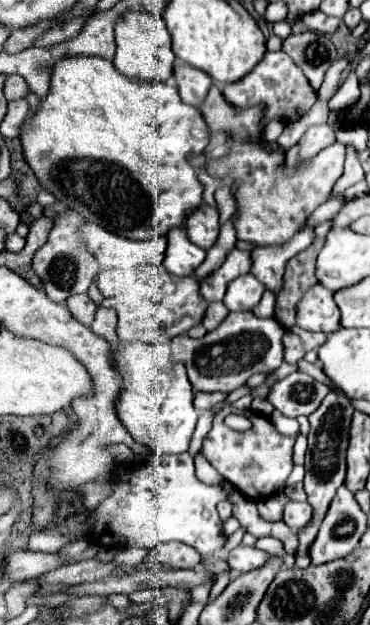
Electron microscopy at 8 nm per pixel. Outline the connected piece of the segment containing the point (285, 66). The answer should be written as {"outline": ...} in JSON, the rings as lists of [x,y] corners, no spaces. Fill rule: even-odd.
{"outline":[[[267,52],[263,62],[259,62],[259,66],[255,66],[255,70],[251,70],[251,74],[243,78],[243,82],[235,82],[235,86],[223,86],[221,92],[235,110],[263,106],[263,118],[261,118],[263,128],[273,118],[279,118],[283,122],[299,120],[311,110],[311,106],[317,100],[317,90],[309,84],[303,70],[285,52]]]}

